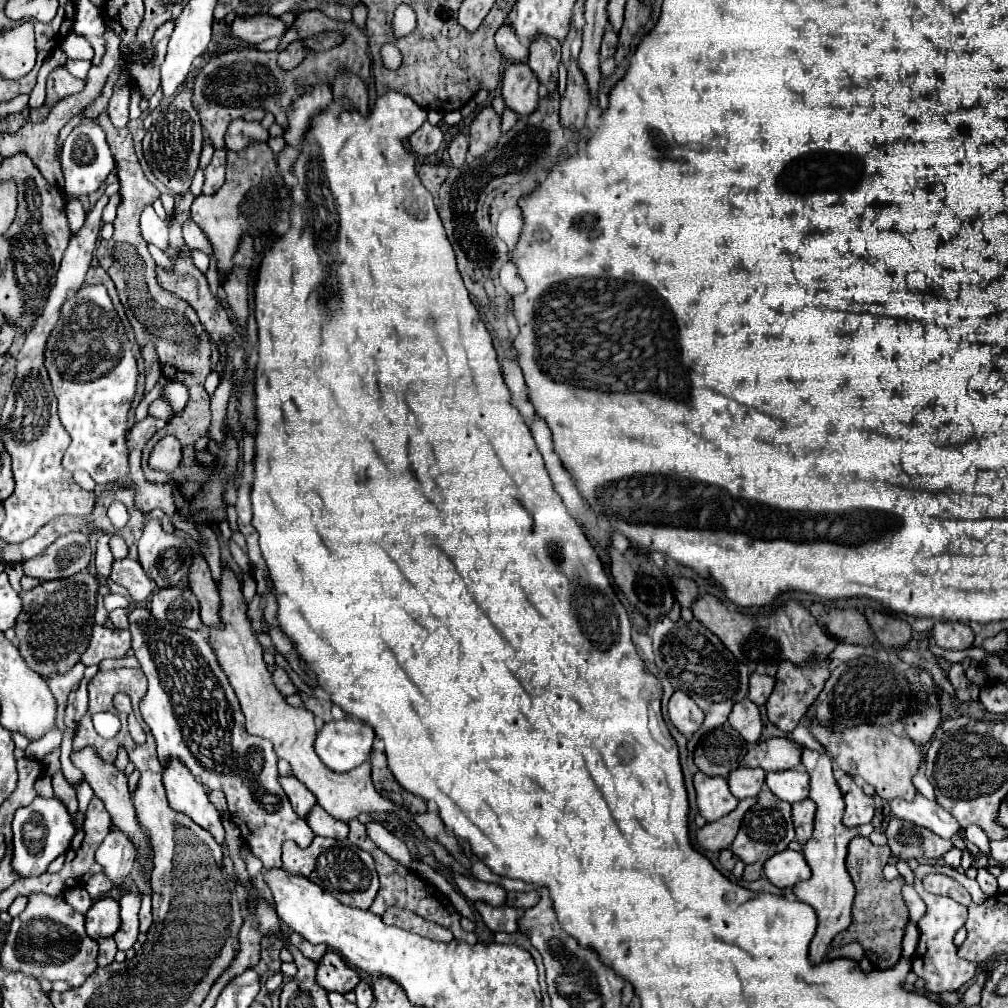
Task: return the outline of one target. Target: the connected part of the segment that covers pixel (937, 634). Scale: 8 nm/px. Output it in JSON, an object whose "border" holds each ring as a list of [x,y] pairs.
{"border":[[[936,622],[932,628],[932,636],[938,646],[964,650],[974,642],[974,632],[968,624],[962,622]]]}

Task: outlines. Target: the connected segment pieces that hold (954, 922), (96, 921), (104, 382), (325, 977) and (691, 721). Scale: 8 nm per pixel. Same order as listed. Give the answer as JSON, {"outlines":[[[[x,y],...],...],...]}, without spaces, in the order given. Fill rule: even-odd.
{"outlines":[[[[920,864],[920,866],[914,870],[914,888],[916,888],[916,892],[920,894],[920,898],[924,900],[924,904],[926,904],[926,914],[924,914],[922,920],[918,922],[918,928],[920,928],[920,942],[918,942],[916,954],[914,954],[914,958],[912,958],[912,972],[914,972],[918,978],[924,980],[926,992],[930,992],[930,994],[940,994],[940,992],[946,992],[946,990],[950,990],[950,992],[958,990],[960,986],[964,986],[968,980],[974,978],[978,966],[984,968],[984,970],[988,970],[990,962],[982,966],[982,964],[972,964],[972,962],[966,962],[966,960],[958,958],[956,946],[954,946],[952,938],[954,938],[954,934],[966,924],[968,908],[966,908],[966,906],[960,906],[958,902],[954,902],[954,900],[950,900],[950,898],[942,898],[942,896],[928,894],[928,892],[922,888],[922,878],[924,878],[926,874],[930,874],[930,872],[948,874],[950,878],[954,878],[956,882],[960,882],[960,884],[970,892],[974,904],[982,904],[982,902],[986,900],[986,896],[984,896],[984,892],[980,890],[980,886],[978,886],[976,880],[970,880],[966,874],[962,874],[962,872],[956,870],[956,868],[942,866],[942,864],[934,864],[934,866],[930,866],[930,864]]],[[[98,898],[86,912],[86,932],[98,940],[102,936],[114,936],[120,926],[120,904],[116,898]]],[[[84,286],[76,296],[66,300],[58,326],[46,346],[46,368],[52,380],[54,394],[58,398],[58,416],[68,434],[72,436],[72,444],[64,454],[64,468],[70,472],[86,470],[100,486],[106,486],[116,480],[126,480],[126,476],[130,474],[126,420],[130,402],[134,400],[136,392],[138,366],[132,354],[132,344],[124,332],[124,324],[104,286]]],[[[326,952],[316,968],[316,982],[326,992],[340,992],[346,994],[356,988],[360,976],[354,968],[346,964],[346,960],[338,952]]],[[[678,690],[672,694],[668,702],[668,718],[678,732],[682,732],[684,736],[690,736],[702,726],[704,714],[702,710],[698,710],[696,702],[688,694],[682,694]]]]}

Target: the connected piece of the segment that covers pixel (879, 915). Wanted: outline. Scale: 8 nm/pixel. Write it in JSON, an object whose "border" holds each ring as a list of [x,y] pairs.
{"border":[[[854,838],[850,842],[848,856],[846,856],[846,870],[856,886],[856,898],[852,906],[852,924],[842,934],[838,934],[832,942],[834,948],[850,942],[860,942],[866,952],[866,958],[878,970],[892,968],[898,962],[902,954],[904,926],[908,922],[908,910],[900,892],[902,880],[888,882],[882,876],[882,868],[886,866],[888,858],[890,858],[888,846],[874,846],[868,838]]]}

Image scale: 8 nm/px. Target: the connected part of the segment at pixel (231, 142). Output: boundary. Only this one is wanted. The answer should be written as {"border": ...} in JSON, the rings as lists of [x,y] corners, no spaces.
{"border":[[[234,120],[226,132],[226,148],[240,152],[252,142],[268,142],[268,132],[258,122]]]}

